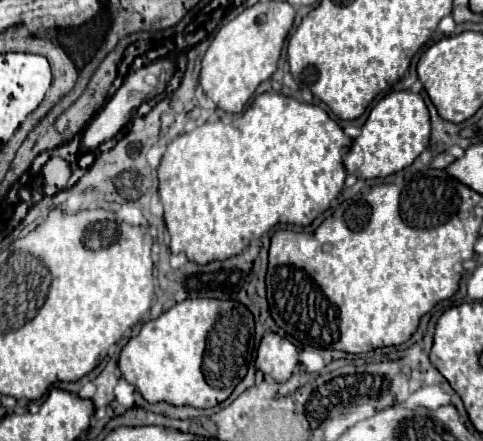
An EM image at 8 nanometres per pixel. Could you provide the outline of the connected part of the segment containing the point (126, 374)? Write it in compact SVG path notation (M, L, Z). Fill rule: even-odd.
M195 298L183 300L163 312L159 318L143 324L141 332L133 336L127 346L121 350L119 368L123 378L133 384L141 396L155 404L167 402L173 406L195 406L195 408L213 408L219 402L227 400L233 388L247 374L247 366L255 354L255 320L247 306L235 300L211 300Z

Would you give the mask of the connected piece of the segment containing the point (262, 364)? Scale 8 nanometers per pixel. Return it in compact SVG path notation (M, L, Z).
M265 334L255 366L263 374L273 376L275 382L285 382L299 366L299 348L279 334Z

